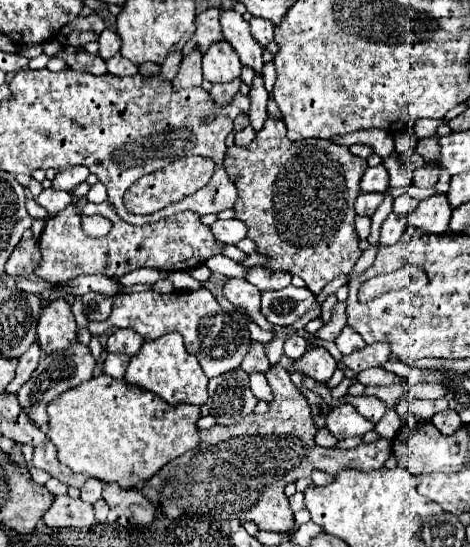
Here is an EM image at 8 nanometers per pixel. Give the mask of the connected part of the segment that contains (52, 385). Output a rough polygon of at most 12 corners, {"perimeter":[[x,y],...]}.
{"perimeter":[[82,343],[42,355],[16,393],[22,409],[46,427],[46,405],[92,377]]}

